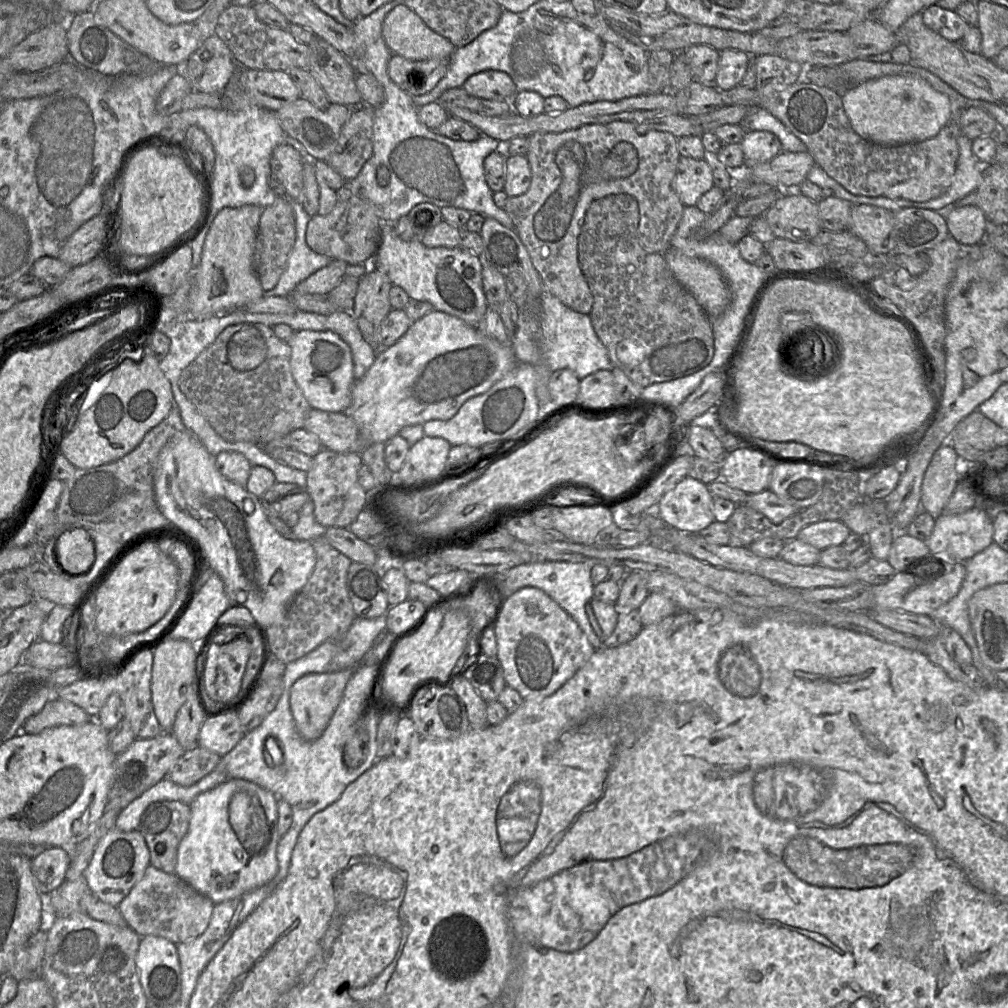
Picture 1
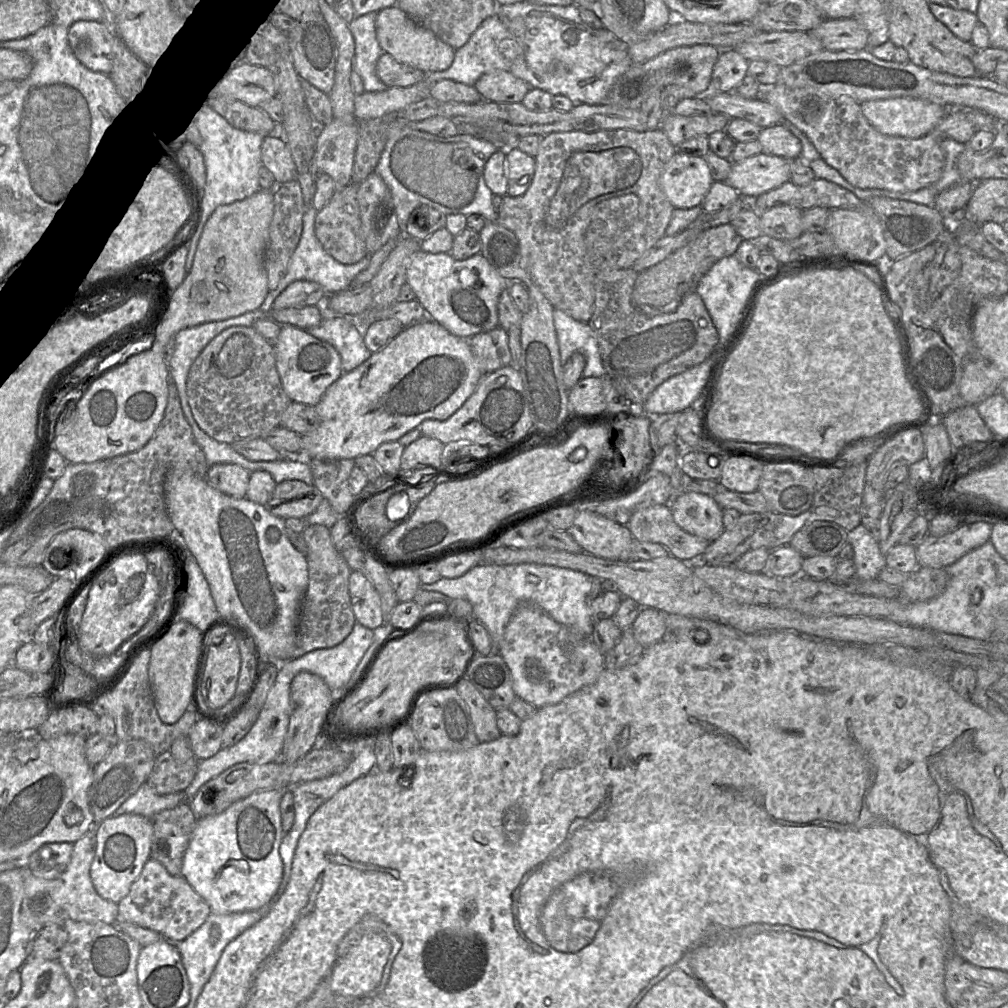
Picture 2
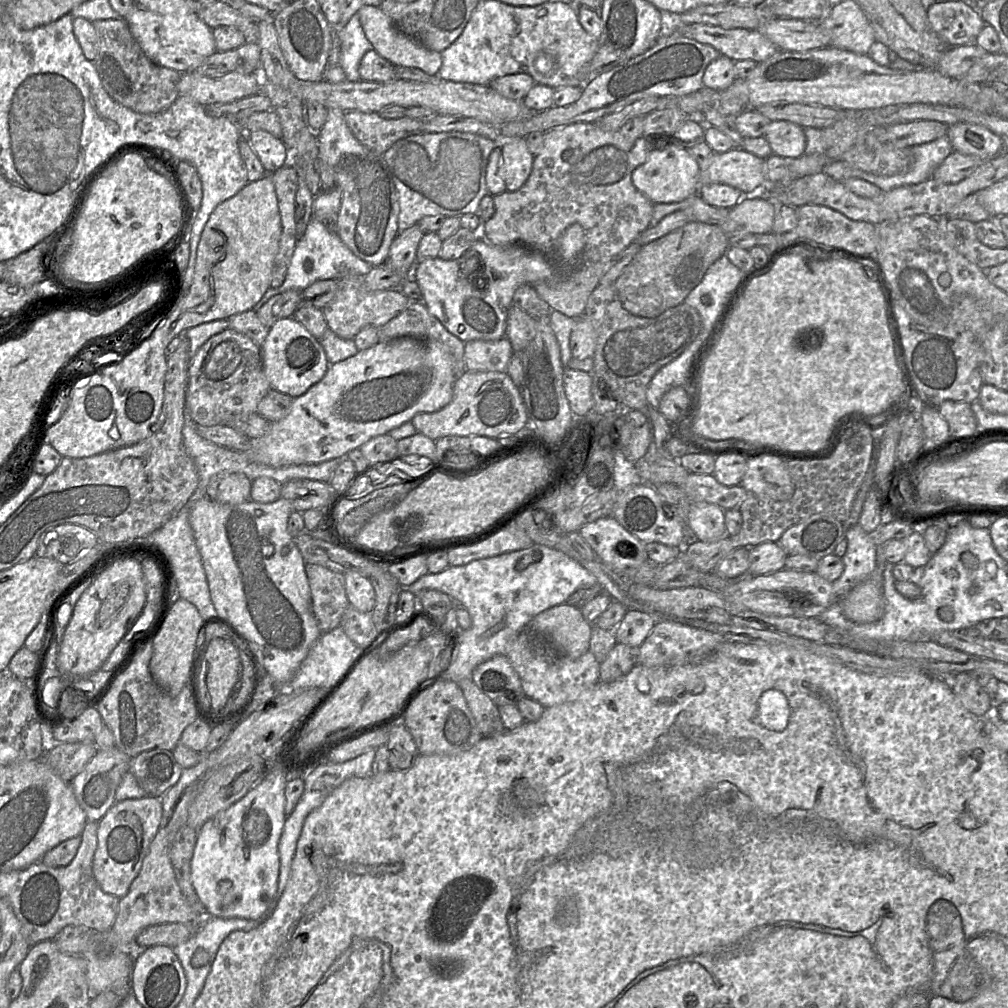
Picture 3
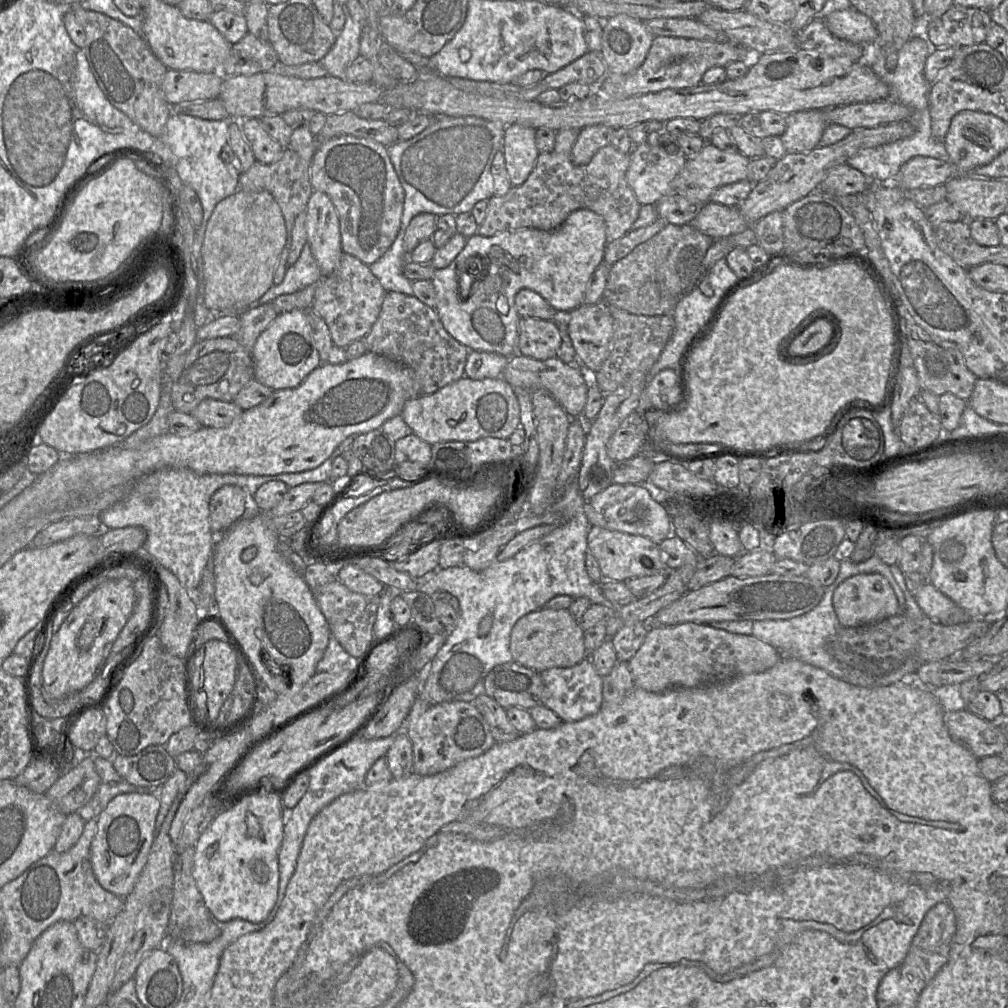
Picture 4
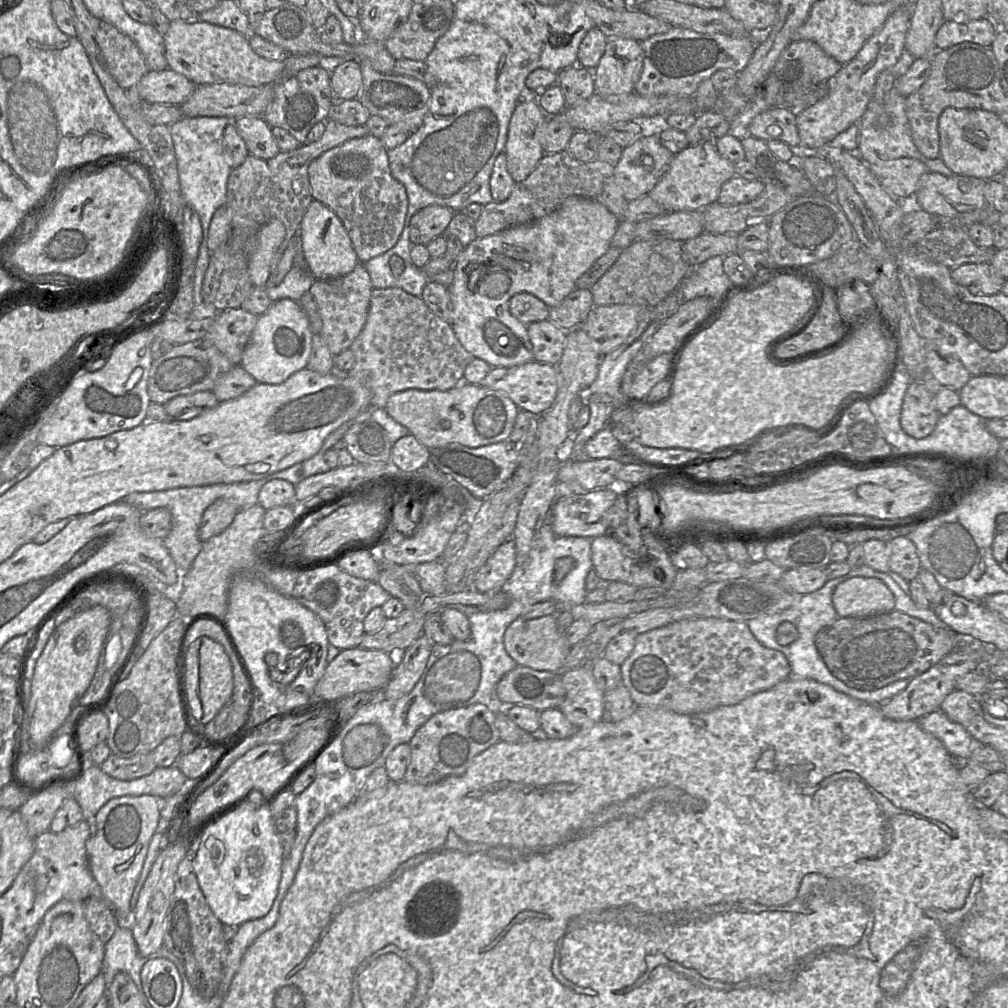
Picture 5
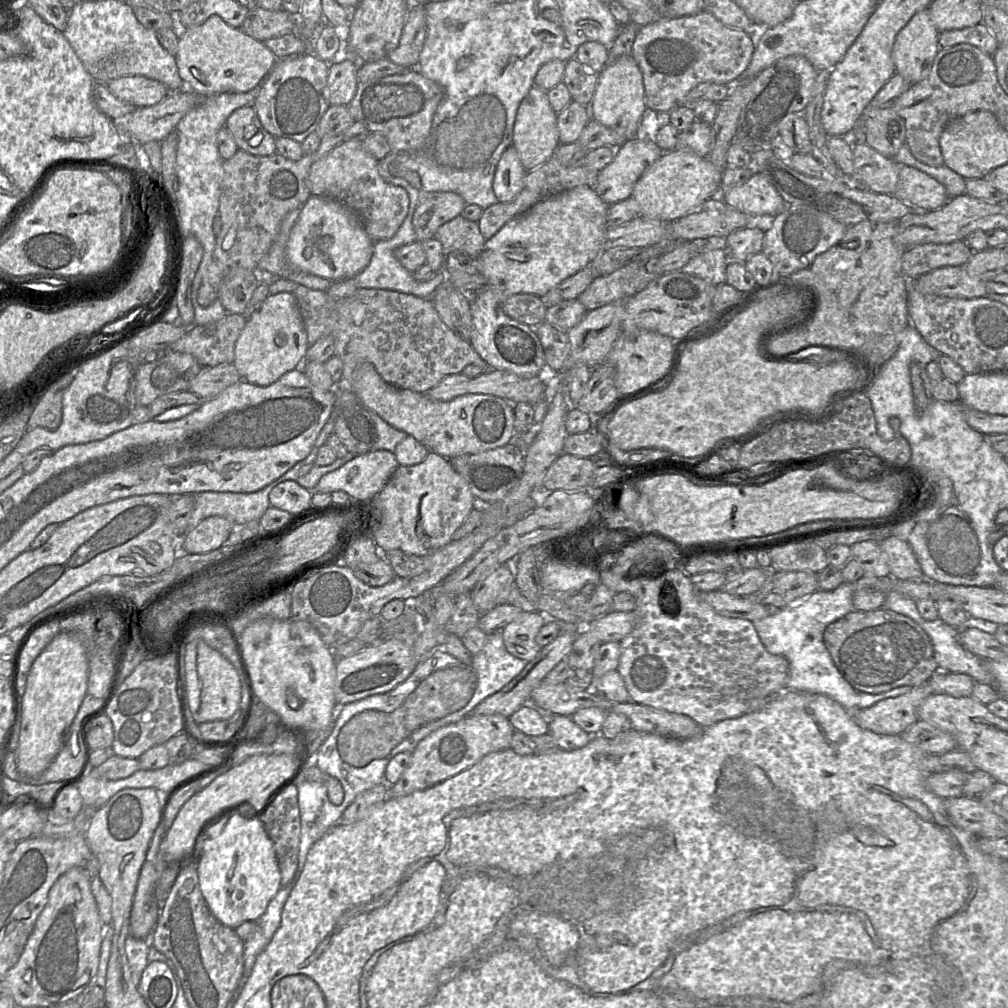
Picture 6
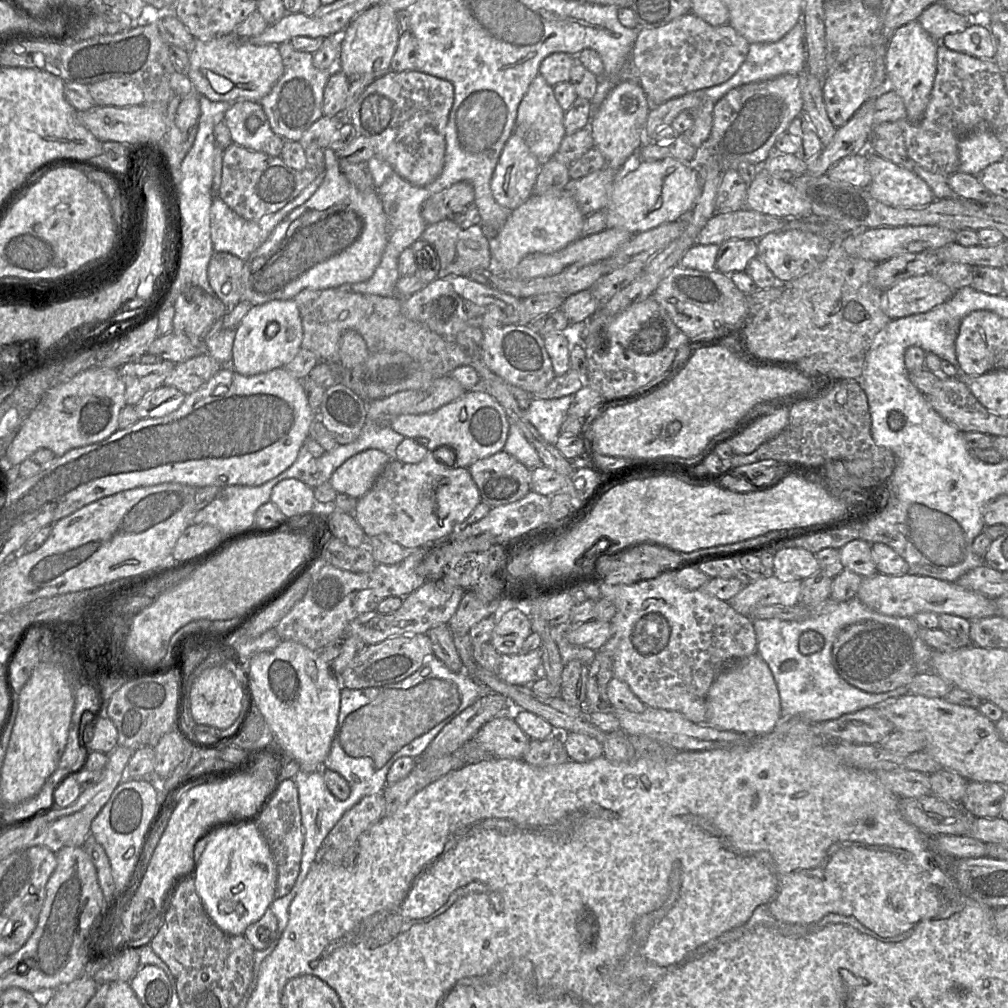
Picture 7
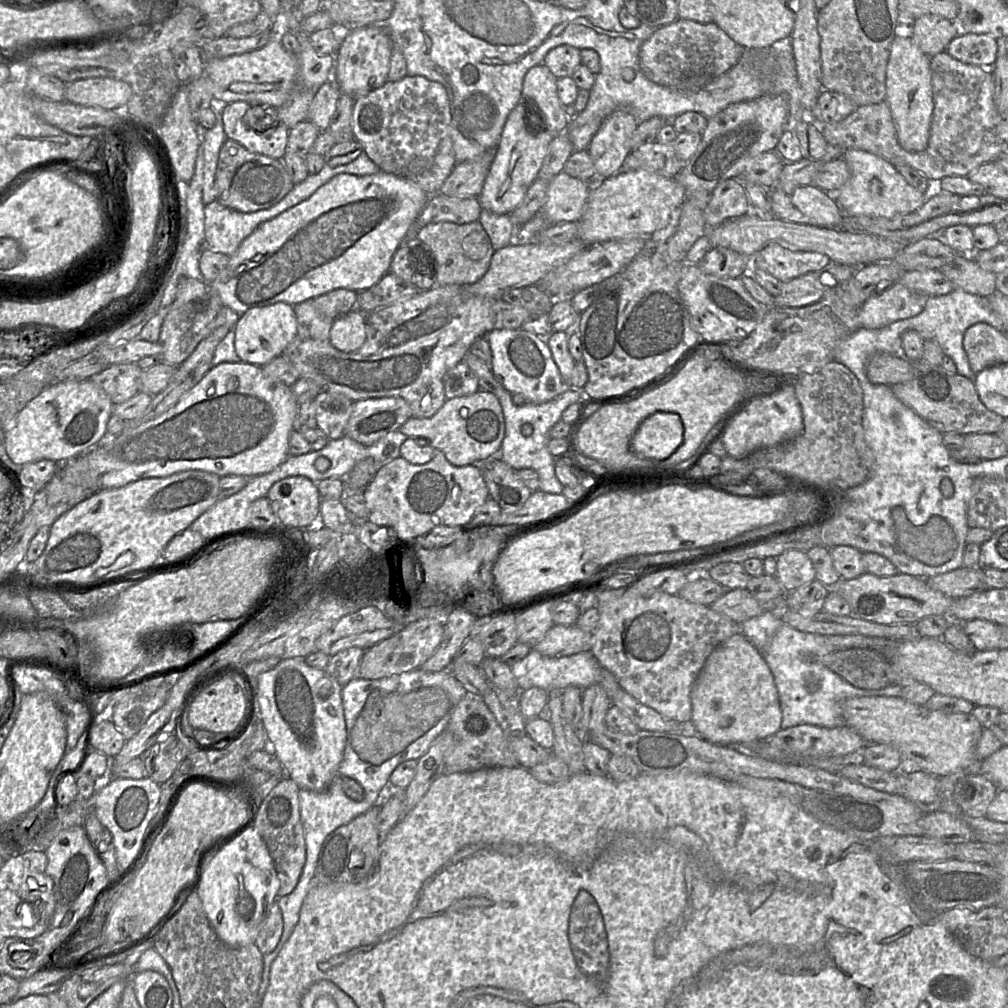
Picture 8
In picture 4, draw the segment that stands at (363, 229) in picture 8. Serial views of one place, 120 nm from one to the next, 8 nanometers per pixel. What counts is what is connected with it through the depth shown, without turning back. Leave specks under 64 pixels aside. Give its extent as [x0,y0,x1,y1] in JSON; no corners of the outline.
[306,191,343,276]

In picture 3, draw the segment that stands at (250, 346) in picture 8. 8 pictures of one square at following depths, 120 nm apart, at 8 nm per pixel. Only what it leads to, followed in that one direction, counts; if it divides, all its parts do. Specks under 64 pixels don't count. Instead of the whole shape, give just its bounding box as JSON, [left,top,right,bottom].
[261,316,330,398]

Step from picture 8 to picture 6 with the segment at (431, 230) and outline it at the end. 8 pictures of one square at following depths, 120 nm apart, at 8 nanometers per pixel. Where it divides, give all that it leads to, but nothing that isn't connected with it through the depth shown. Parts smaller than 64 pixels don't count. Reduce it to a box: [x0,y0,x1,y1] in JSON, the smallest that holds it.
[434,215,486,259]

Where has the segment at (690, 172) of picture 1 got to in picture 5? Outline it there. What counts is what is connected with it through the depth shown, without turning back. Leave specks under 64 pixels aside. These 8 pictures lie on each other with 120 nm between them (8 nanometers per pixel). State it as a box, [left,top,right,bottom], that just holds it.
[614,135,674,201]

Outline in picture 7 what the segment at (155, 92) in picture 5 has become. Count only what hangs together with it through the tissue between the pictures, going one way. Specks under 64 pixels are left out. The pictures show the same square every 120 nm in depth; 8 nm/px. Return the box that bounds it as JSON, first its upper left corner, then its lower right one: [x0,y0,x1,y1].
[89,78,144,106]

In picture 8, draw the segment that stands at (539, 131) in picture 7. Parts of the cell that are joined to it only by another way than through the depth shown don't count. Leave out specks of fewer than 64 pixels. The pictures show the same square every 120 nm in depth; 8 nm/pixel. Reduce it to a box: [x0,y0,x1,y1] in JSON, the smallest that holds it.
[522,64,572,136]

